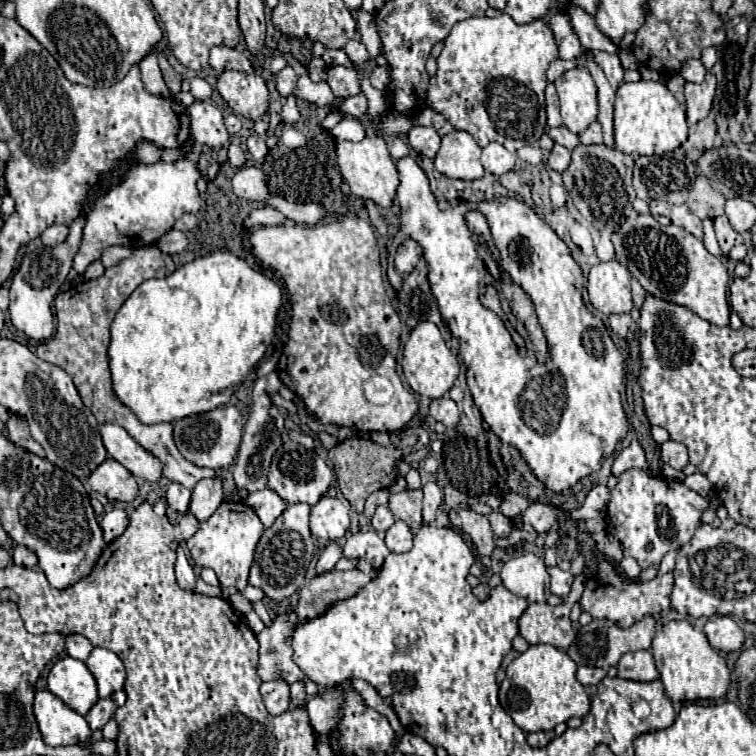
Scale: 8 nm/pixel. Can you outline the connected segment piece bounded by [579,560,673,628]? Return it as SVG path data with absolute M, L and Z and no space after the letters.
M601 560L599 570L597 570L597 578L599 580L585 582L585 592L579 600L581 608L585 612L589 612L593 618L607 618L607 620L613 620L621 628L629 628L635 622L639 622L641 618L645 618L649 614L659 616L663 610L669 608L669 596L671 596L671 588L673 588L673 574L671 572L667 572L659 578L653 578L651 582L639 584L635 580L623 580L611 562Z

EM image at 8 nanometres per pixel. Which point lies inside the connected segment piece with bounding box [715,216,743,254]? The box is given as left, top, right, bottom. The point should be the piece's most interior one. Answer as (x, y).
(727, 237)

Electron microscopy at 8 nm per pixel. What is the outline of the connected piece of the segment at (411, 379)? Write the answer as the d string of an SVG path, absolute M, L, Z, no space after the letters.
M419 322L411 330L411 336L409 336L405 350L403 350L403 364L401 366L403 366L403 374L405 374L405 380L409 382L409 386L419 396L427 396L431 400L447 394L459 376L459 360L447 348L445 340L441 338L439 328L433 322Z

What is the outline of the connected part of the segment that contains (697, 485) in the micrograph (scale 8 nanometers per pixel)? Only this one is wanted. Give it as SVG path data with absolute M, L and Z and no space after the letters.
M701 472L687 476L687 478L683 480L683 484L685 484L687 488L691 488L691 490L695 490L695 492L703 494L703 496L709 496L709 492L711 492L711 488L713 488L713 486L711 486L711 482L709 482Z

